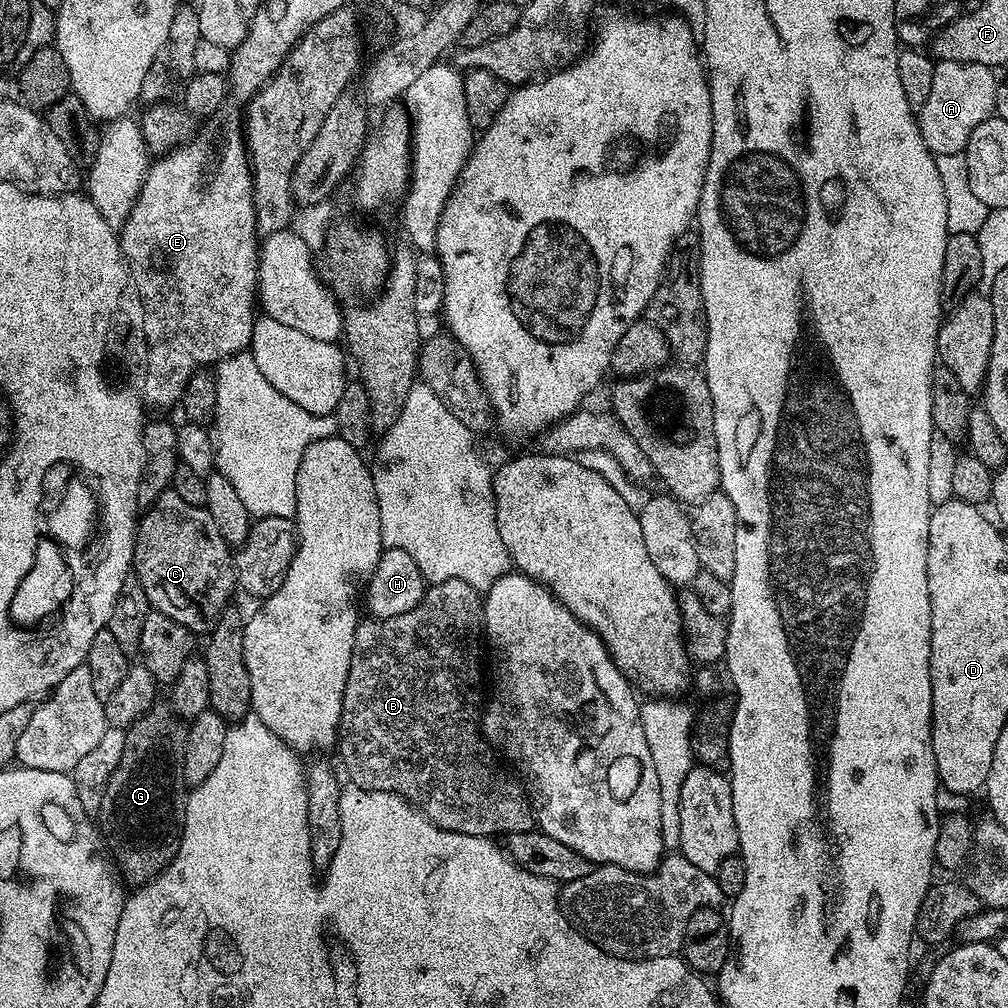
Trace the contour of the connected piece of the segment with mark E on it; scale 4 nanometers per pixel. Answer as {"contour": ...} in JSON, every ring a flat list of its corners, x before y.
{"contour":[[224,120,217,128,206,129,201,136,200,133,193,135,187,144,181,144,179,148,173,148,172,151,153,159,148,171,144,173,144,181,134,206,124,225,118,229,124,263,128,265,128,273,132,275,132,285,136,287,144,307,144,340,148,343,148,362,144,366,146,378,143,403,145,405,153,404,156,408,175,409,186,390,186,382,190,382,195,372,215,366,221,360,245,351,253,343,252,327,256,324,256,312,258,316,258,233,256,207,252,201,252,166,241,128,241,121,239,124,236,120]]}

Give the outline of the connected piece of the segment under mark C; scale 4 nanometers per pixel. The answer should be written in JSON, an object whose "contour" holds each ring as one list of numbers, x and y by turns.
{"contour":[[174,491,163,492,152,507,139,517,136,525,136,545,132,551,134,575,139,580,142,590,146,590,149,605,155,611,174,618,182,626,186,626,193,634,208,634,225,615,228,599,232,591,237,591,236,565,234,552,218,534,218,526,214,518,210,518,205,507,190,506,190,502,178,498]]}

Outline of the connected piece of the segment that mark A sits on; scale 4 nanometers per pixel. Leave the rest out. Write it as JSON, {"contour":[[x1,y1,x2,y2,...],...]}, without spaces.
{"contour":[[939,61,934,70,930,95,918,109,918,123,922,142,926,142,933,156,958,155,965,151,975,129,994,113,994,94,997,73,981,64]]}

